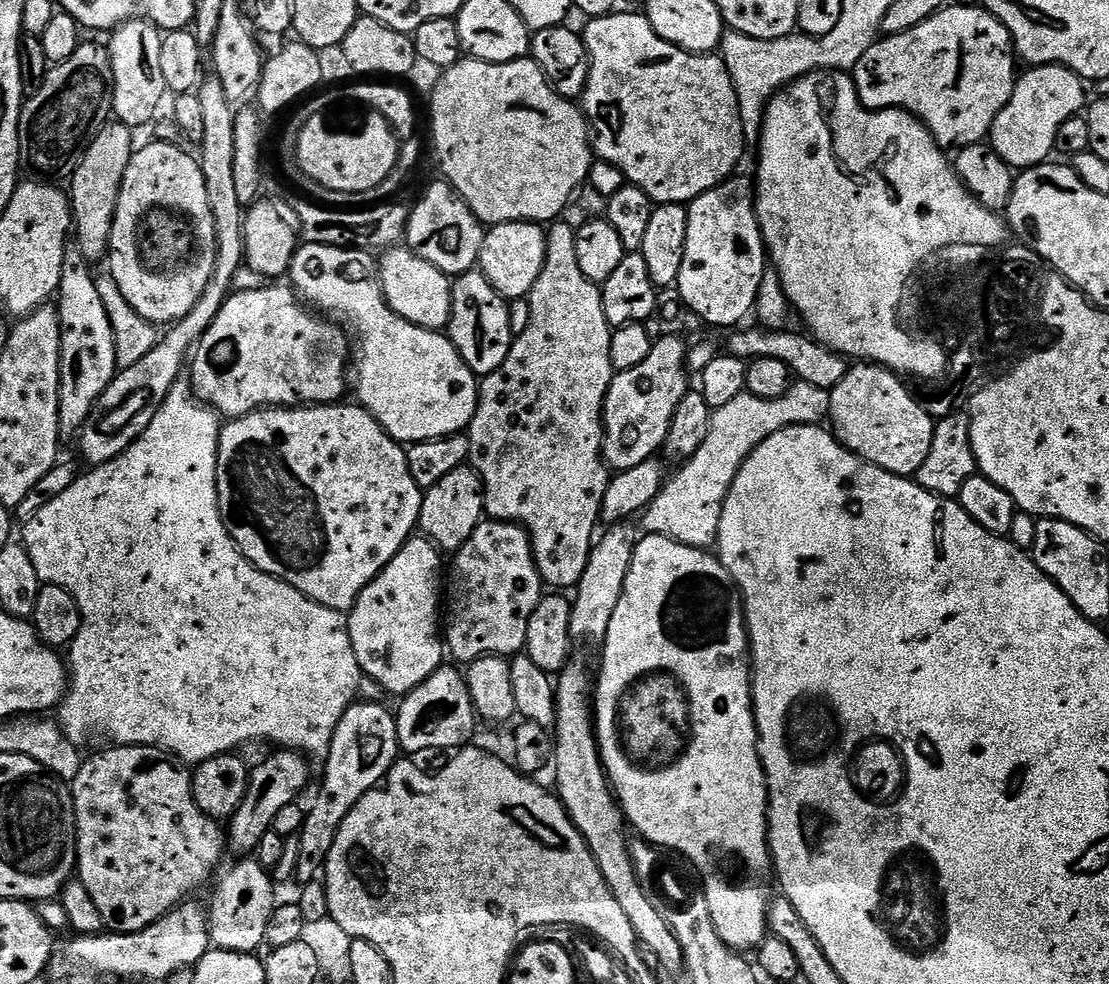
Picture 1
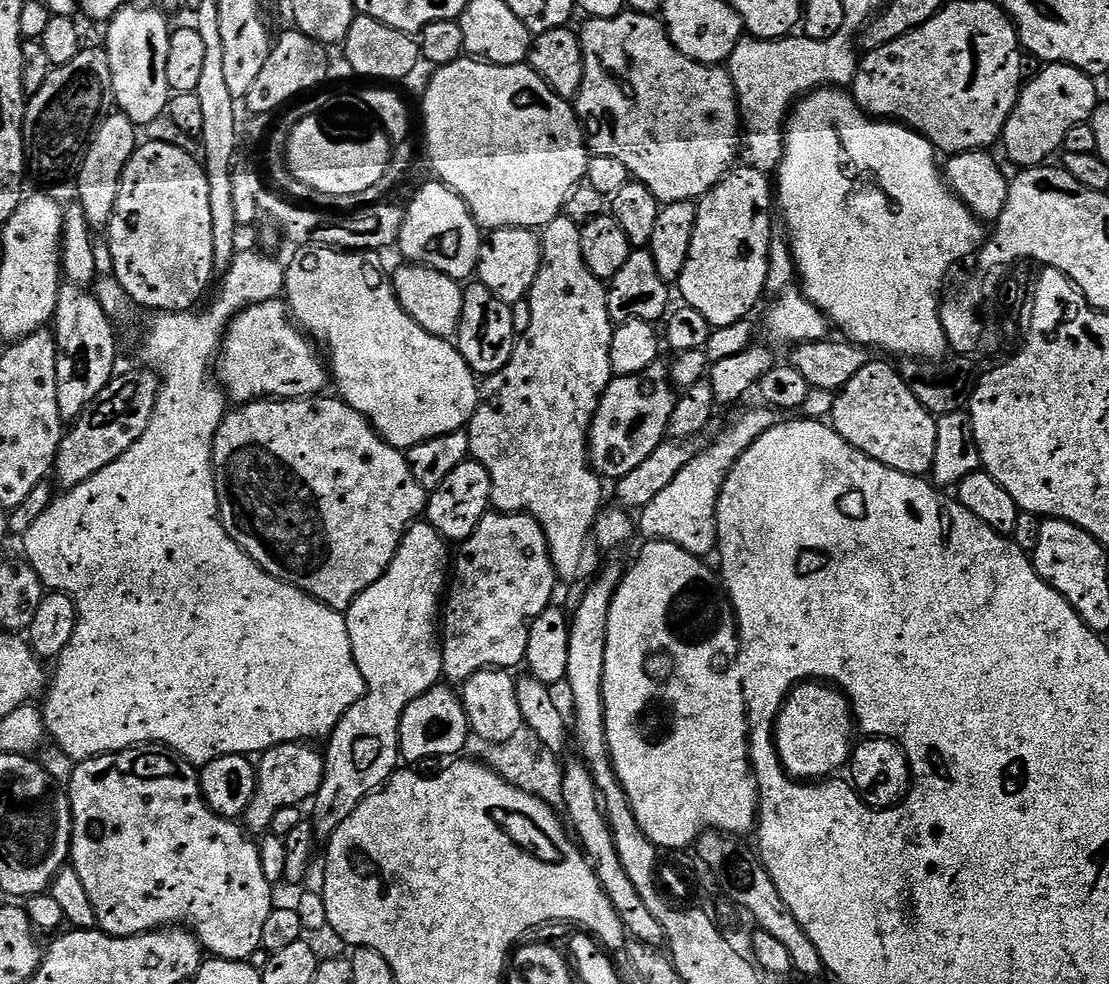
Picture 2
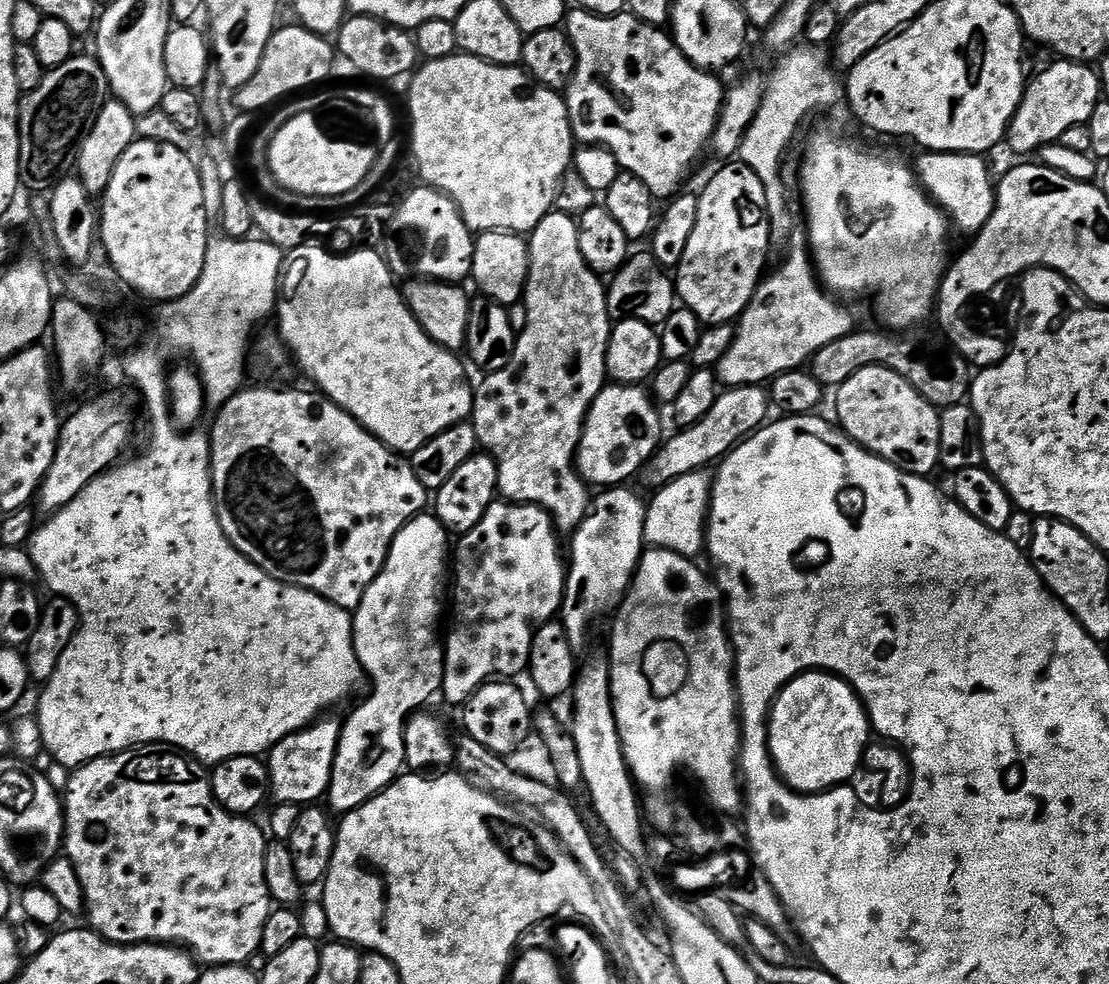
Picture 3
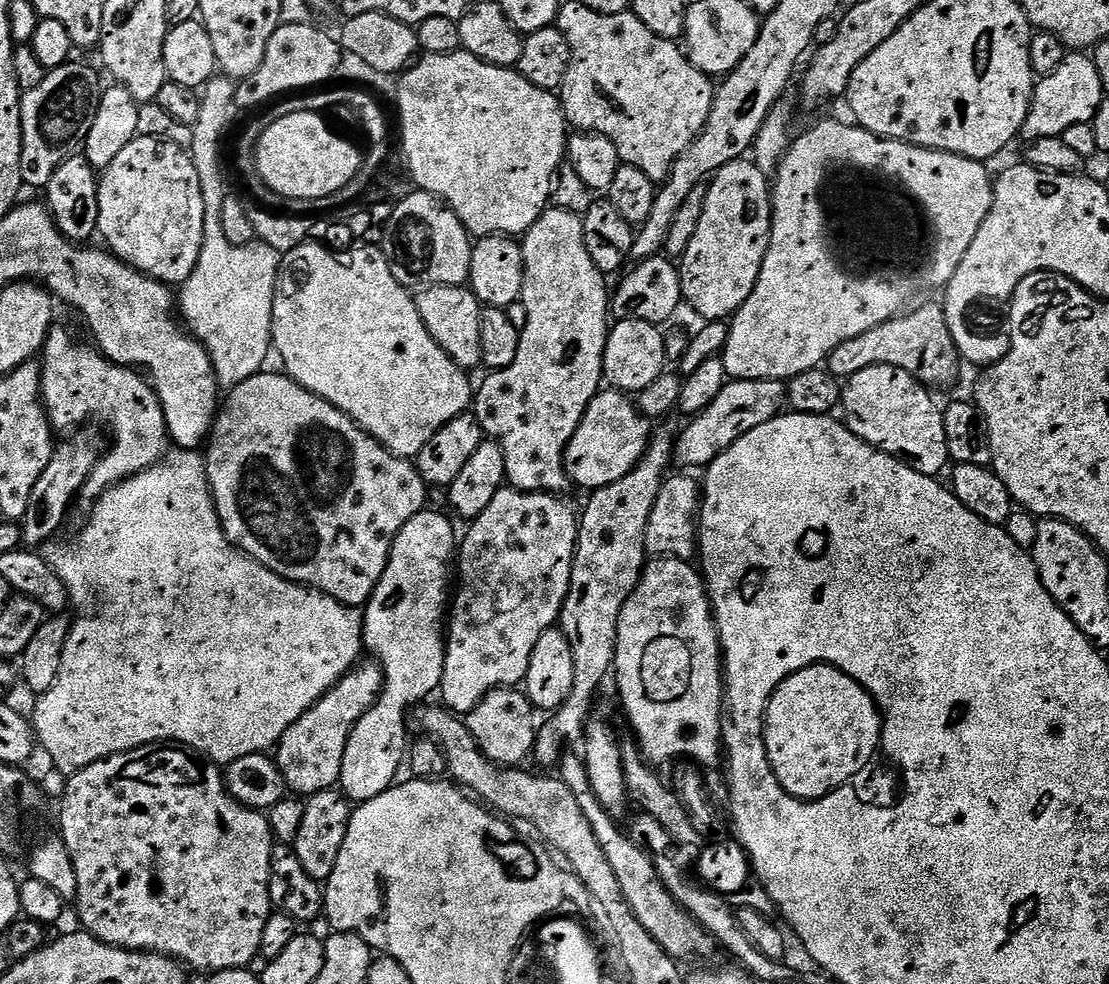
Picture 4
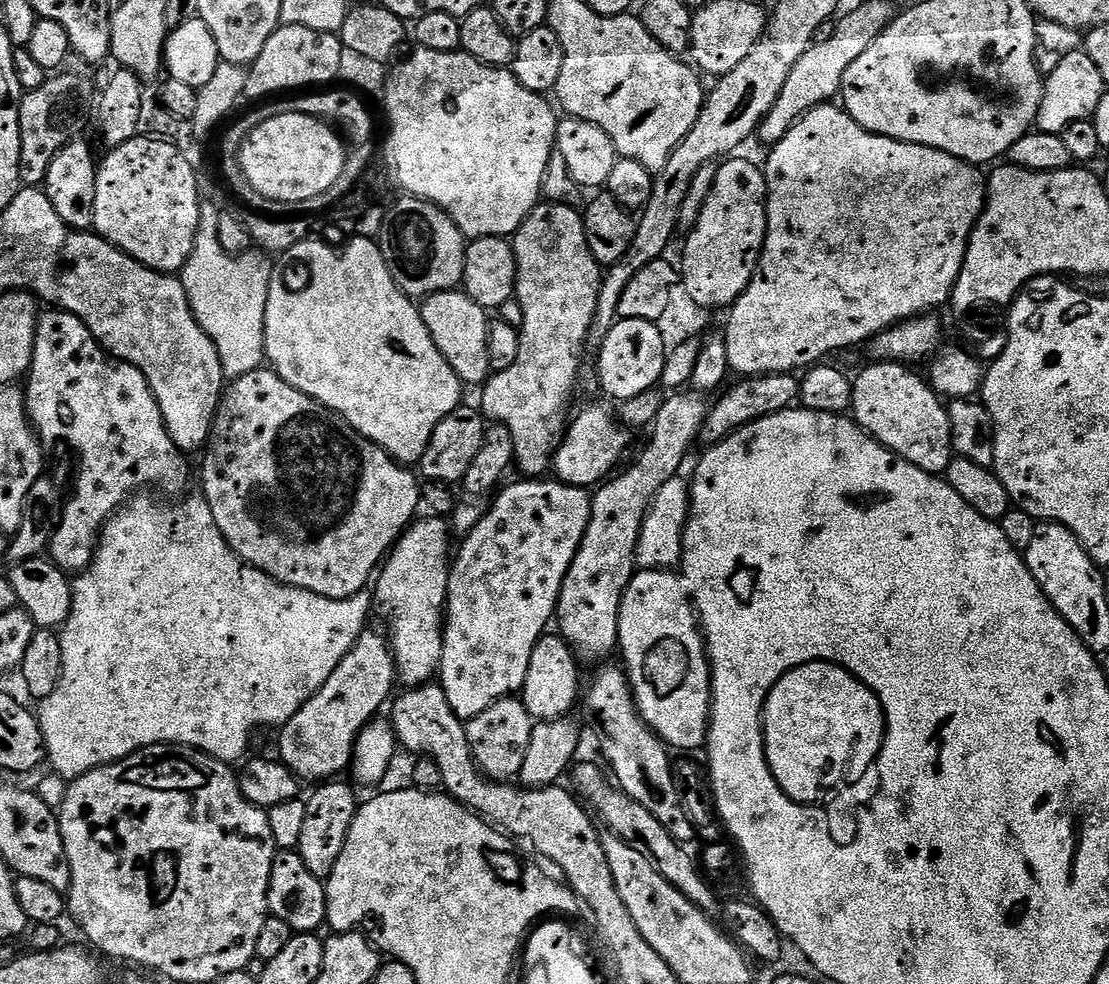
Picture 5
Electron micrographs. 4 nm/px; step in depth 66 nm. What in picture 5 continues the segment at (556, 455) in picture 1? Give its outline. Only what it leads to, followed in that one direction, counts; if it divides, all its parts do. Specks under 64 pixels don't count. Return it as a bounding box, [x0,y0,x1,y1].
[478,202,602,478]

